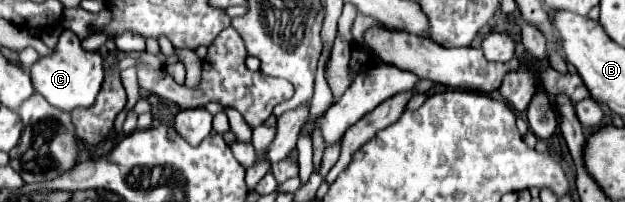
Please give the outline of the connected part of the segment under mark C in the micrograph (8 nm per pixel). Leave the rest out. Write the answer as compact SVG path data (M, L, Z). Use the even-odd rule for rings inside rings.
M65 29L59 35L59 41L53 49L51 55L39 57L31 67L29 67L29 75L33 81L33 87L37 93L41 93L47 101L51 101L51 105L59 107L61 111L73 111L77 107L91 107L95 103L95 97L101 89L103 83L103 65L101 65L101 55L99 53L91 53L85 51L81 47L79 37Z

